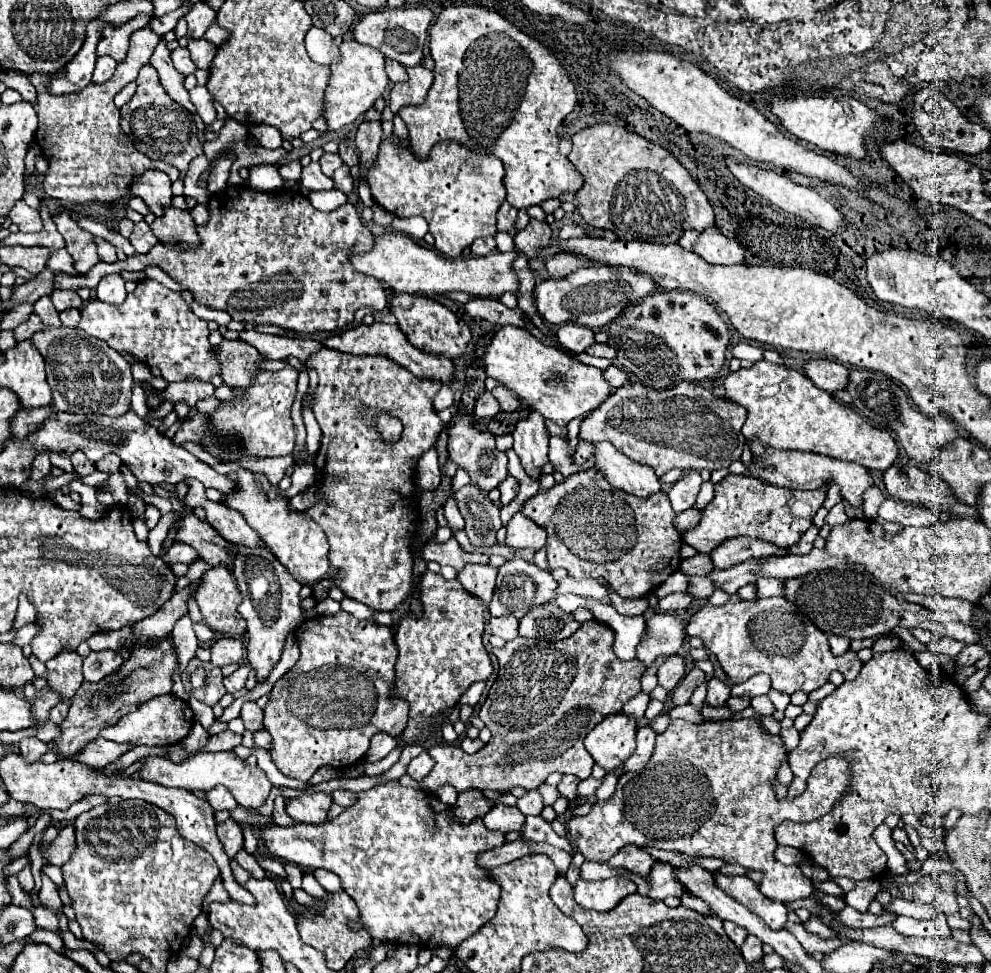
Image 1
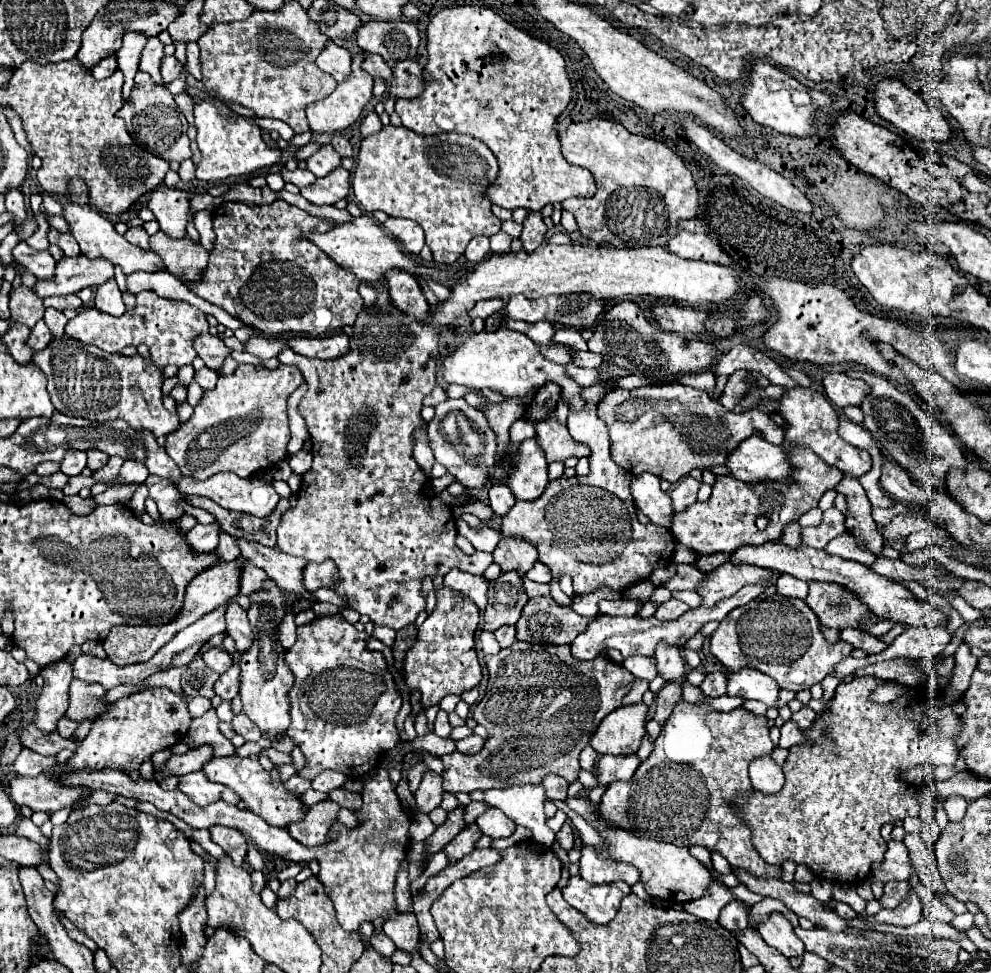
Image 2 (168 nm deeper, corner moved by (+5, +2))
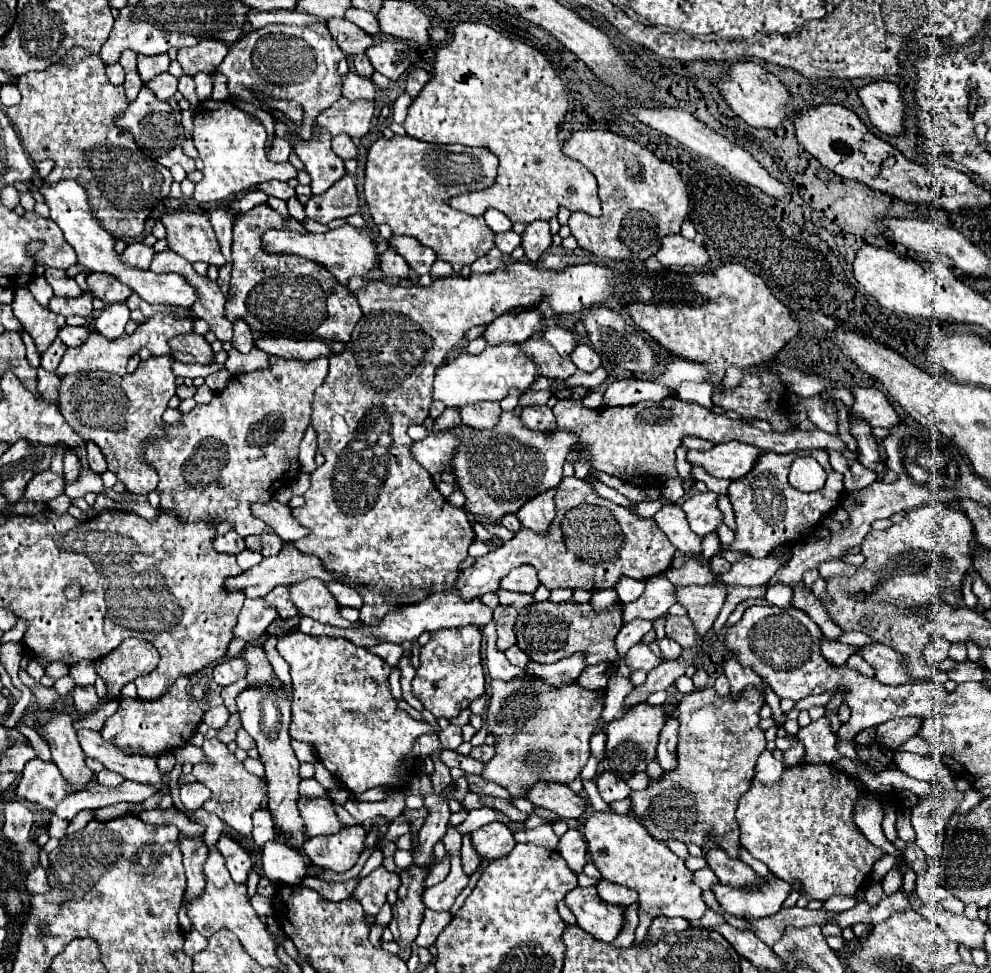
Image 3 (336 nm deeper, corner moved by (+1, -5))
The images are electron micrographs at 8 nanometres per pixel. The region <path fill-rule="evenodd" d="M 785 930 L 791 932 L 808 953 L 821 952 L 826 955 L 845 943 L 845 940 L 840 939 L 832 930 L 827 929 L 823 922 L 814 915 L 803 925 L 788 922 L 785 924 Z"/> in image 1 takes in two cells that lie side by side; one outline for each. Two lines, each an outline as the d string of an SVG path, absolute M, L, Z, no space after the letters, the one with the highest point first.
M812 915L811 919L806 924L803 924L803 926L805 926L808 931L811 931L812 934L817 934L822 939L828 939L831 938L831 936L835 936L835 933L827 929L827 927L823 925L823 922L819 921L814 915Z
M788 922L785 924L785 930L791 932L795 938L798 939L802 948L808 953L821 952L826 955L831 950L839 948L839 946L843 946L845 943L845 940L840 939L838 935L831 936L831 938L828 939L822 939L817 934L812 934L811 931L808 931L808 929L800 923L795 924Z

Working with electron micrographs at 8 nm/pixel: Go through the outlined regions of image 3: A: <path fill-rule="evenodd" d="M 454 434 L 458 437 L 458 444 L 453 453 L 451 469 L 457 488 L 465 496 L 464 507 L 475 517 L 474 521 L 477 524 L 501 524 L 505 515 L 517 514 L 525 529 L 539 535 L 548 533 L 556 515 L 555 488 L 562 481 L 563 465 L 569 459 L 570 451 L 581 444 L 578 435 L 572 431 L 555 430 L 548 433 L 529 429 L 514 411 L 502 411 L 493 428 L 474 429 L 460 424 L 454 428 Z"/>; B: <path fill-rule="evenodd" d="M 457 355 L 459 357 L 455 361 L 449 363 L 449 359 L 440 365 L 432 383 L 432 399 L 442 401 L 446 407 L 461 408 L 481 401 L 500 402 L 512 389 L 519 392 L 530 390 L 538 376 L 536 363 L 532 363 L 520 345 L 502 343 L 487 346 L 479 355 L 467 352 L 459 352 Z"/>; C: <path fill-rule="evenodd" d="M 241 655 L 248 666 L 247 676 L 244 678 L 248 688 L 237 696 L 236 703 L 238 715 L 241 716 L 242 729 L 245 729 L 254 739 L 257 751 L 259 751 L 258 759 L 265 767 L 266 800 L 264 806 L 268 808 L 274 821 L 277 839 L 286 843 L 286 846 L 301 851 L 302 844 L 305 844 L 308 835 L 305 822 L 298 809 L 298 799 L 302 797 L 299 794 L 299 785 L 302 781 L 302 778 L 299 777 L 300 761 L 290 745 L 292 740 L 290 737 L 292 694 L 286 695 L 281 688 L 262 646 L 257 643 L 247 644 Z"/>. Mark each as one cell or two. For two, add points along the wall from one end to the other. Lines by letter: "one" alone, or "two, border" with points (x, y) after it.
A: two, border (554, 490), (549, 489), (536, 494), (517, 513)
B: one
C: two, border (275, 679), (272, 685), (248, 687)

